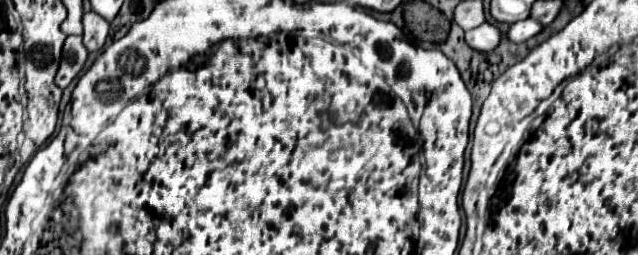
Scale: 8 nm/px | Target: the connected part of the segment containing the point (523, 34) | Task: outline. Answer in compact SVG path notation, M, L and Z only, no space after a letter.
M533 17L525 19L525 21L517 21L515 25L511 25L507 37L513 41L513 43L523 43L523 41L529 41L531 37L535 37L539 31L543 29L543 25L539 21L535 21Z

